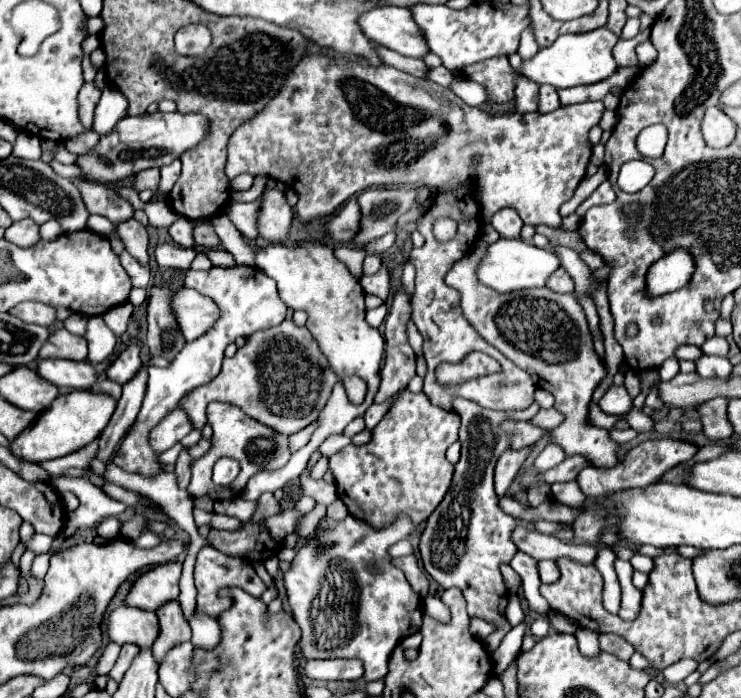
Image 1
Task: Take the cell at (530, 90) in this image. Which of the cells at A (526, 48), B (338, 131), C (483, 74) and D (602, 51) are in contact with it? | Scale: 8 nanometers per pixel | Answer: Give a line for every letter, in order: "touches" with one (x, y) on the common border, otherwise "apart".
A: apart
B: touches (526, 111)
C: touches (515, 87)
D: touches (529, 78)

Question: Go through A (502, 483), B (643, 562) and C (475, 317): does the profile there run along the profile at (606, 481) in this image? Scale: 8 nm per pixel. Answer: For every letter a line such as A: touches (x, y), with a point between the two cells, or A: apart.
A: apart
B: apart
C: touches (605, 467)

